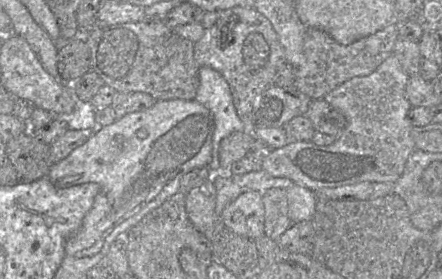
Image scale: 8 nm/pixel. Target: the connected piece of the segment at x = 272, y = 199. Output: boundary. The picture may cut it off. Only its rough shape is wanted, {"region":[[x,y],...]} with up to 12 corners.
{"region":[[286,190],[262,194],[265,235],[277,241],[292,225]]}

